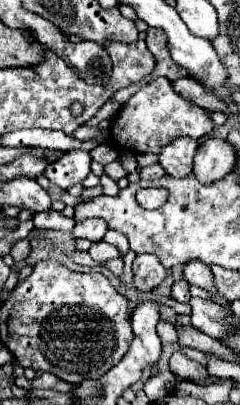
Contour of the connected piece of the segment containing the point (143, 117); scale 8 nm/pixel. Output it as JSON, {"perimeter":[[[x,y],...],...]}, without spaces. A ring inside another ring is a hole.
{"perimeter":[[[159,77],[151,84],[143,86],[131,100],[119,110],[111,126],[111,144],[115,148],[123,148],[129,152],[161,152],[171,140],[181,136],[201,138],[213,132],[213,122],[209,112],[191,104],[183,96],[179,96],[167,78]]]}

